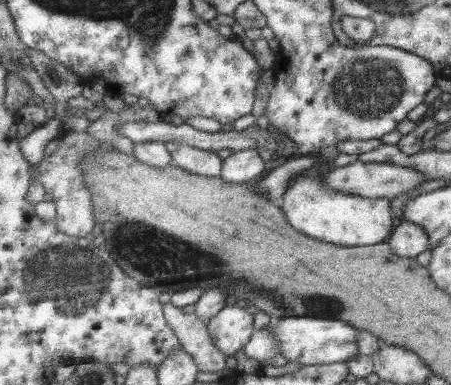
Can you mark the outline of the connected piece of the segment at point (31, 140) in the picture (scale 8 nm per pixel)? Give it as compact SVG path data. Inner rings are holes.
M52 114L43 125L39 125L29 135L21 139L22 152L33 166L37 167L45 160L47 157L45 147L53 139L60 137L59 133L61 133L63 125L65 125L64 121Z

